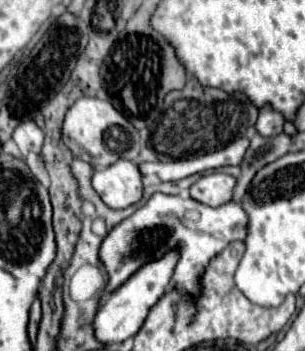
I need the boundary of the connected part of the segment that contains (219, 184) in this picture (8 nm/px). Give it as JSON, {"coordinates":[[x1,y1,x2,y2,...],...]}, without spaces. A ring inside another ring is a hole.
{"coordinates":[[210,173,200,177,192,187,190,187,190,197,210,205,210,207,218,207,224,205,232,199,232,191,234,191,236,179,224,173]]}

